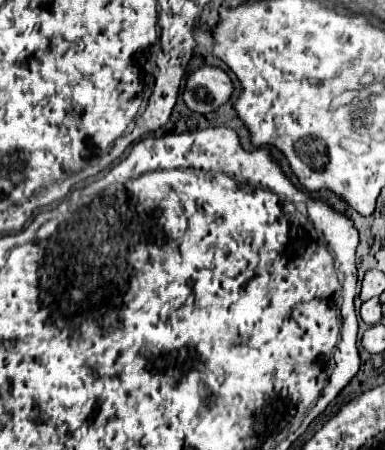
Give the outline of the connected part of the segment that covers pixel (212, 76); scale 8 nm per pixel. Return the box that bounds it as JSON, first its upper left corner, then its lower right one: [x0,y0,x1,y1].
[183,65,233,113]

